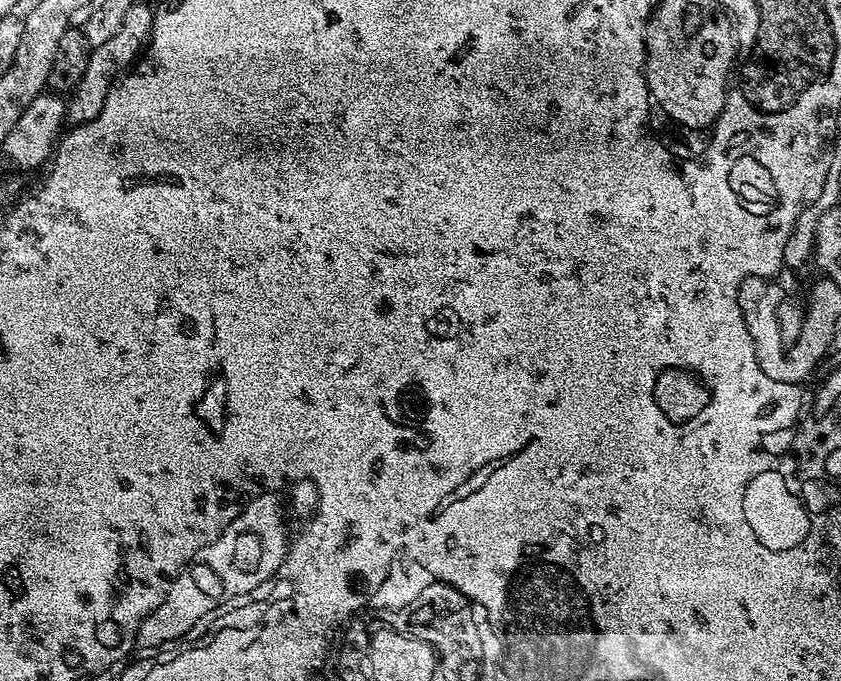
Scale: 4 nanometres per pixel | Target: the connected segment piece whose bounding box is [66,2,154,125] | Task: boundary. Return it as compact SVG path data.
M134 2L130 10L126 10L126 18L122 18L122 26L118 26L118 31L109 40L102 42L102 46L91 49L86 74L82 74L82 82L78 82L76 91L71 93L66 104L66 116L73 125L85 124L98 118L113 84L121 74L135 65L146 41L151 37L153 15L153 5Z

